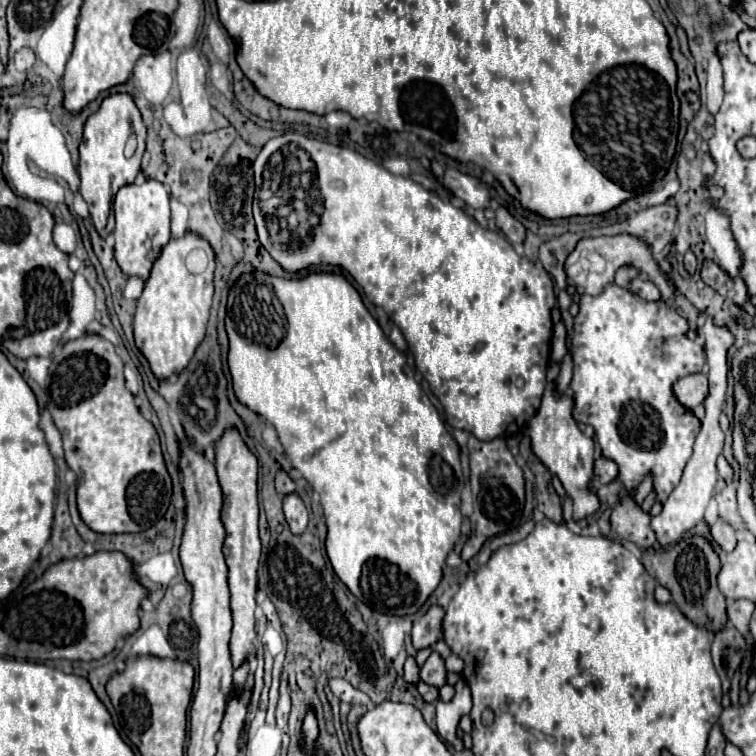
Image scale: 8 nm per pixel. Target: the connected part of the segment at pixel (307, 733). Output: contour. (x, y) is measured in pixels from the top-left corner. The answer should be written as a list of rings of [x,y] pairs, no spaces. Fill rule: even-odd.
[[[312,711],[306,715],[304,725],[302,725],[302,731],[304,731],[302,745],[304,745],[306,749],[310,749],[310,747],[312,747],[312,743],[316,741],[316,737],[318,737],[318,723],[316,723],[316,717],[314,717],[314,713],[312,713]]]

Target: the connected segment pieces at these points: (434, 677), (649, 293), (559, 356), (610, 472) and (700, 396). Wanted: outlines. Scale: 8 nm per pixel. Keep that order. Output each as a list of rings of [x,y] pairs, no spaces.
[[[434,651],[426,663],[420,667],[420,681],[434,685],[434,687],[442,687],[446,683],[446,669],[444,669],[444,659]]]
[[[636,277],[636,279],[632,281],[632,291],[634,291],[638,297],[642,297],[644,301],[658,301],[658,299],[660,299],[658,287],[656,287],[652,281],[648,281],[648,279]]]
[[[558,321],[554,325],[554,335],[552,335],[552,349],[550,349],[550,357],[556,363],[562,363],[562,359],[566,357],[568,347],[566,347],[566,327],[562,321]]]
[[[600,457],[596,459],[594,463],[594,481],[598,483],[610,483],[618,477],[618,467],[614,461],[606,459],[606,457]]]
[[[692,373],[686,375],[684,379],[678,379],[672,385],[674,397],[678,399],[678,403],[682,403],[688,409],[694,409],[696,405],[700,405],[708,393],[708,379],[702,373]]]

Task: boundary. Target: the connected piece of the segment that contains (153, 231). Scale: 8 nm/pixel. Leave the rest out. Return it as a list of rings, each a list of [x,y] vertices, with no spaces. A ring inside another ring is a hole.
[[[146,179],[142,185],[122,187],[114,199],[114,213],[116,263],[128,277],[140,277],[142,281],[148,281],[152,263],[160,257],[162,247],[170,241],[170,193],[162,183],[154,179]]]

